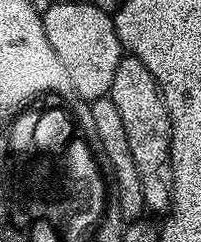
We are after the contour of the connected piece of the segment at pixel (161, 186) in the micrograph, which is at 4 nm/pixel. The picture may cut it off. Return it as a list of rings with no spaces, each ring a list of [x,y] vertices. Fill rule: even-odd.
[[[124,56],[117,64],[109,96],[125,123],[129,152],[133,152],[133,164],[137,164],[141,176],[143,205],[148,211],[166,211],[171,204],[171,121],[163,103],[163,93],[141,60]]]

